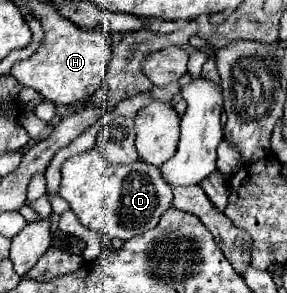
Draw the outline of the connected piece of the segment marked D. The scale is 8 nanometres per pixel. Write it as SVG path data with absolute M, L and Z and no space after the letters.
M96 148L76 154L62 164L60 196L68 200L80 224L96 230L100 236L108 234L120 240L128 240L154 228L160 216L172 206L174 198L172 188L160 180L158 168L152 168L142 160L126 166L112 166L104 156L100 156L100 152L96 152Z

